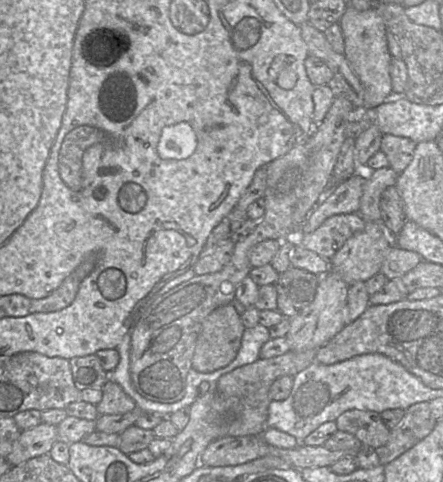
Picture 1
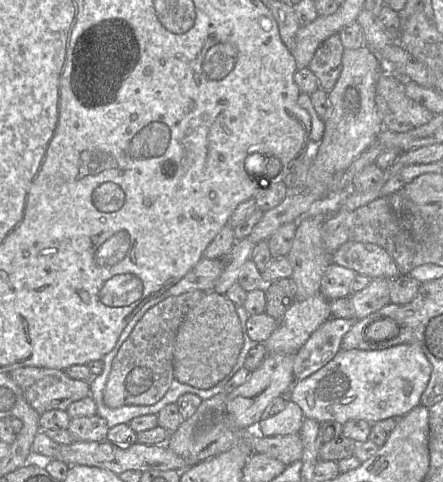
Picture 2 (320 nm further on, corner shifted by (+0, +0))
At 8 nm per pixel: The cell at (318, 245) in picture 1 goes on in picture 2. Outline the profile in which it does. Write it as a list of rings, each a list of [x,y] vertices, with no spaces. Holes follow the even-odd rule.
[[[349,240],[331,255],[331,261],[369,279],[393,279],[400,275],[393,257],[382,247],[372,243]]]

